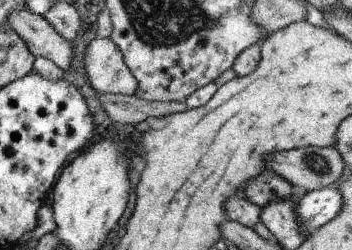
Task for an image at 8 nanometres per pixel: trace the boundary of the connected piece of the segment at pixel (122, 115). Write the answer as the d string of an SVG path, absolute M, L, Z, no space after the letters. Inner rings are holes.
M97 94L104 112L112 122L119 125L143 126L147 118L158 118L172 113L184 112L186 103L170 101L149 101L132 96Z

